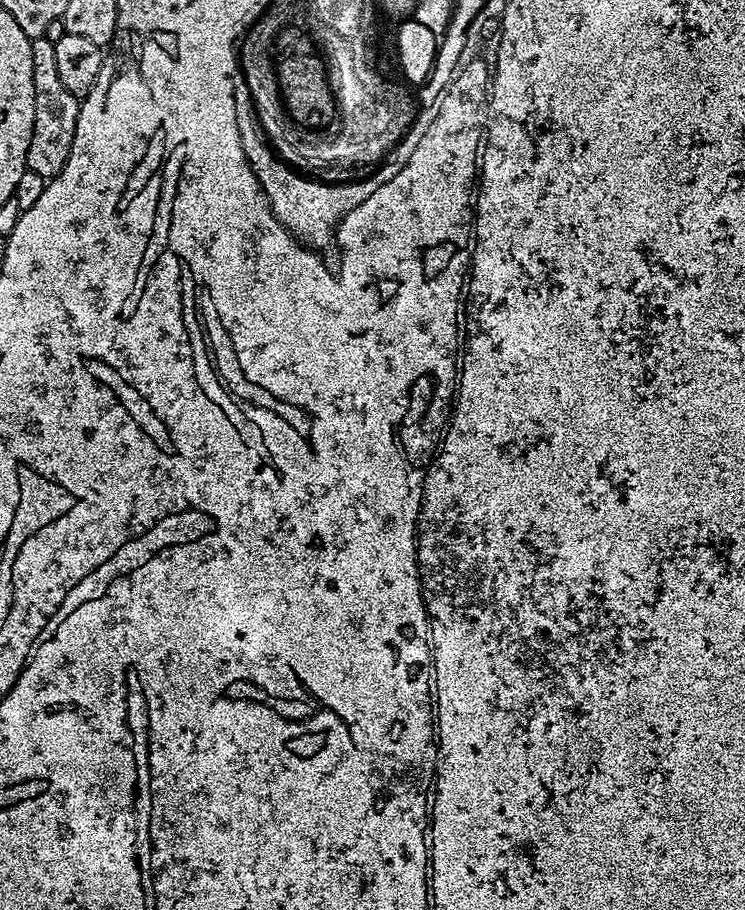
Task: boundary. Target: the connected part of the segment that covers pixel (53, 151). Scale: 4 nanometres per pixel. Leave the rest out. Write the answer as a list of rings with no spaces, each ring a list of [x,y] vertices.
[[[47,35],[37,36],[32,40],[32,57],[34,58],[34,130],[26,154],[27,171],[42,174],[44,181],[57,176],[70,158],[74,146],[74,130],[78,126],[81,97],[70,94],[58,75],[55,39]]]

